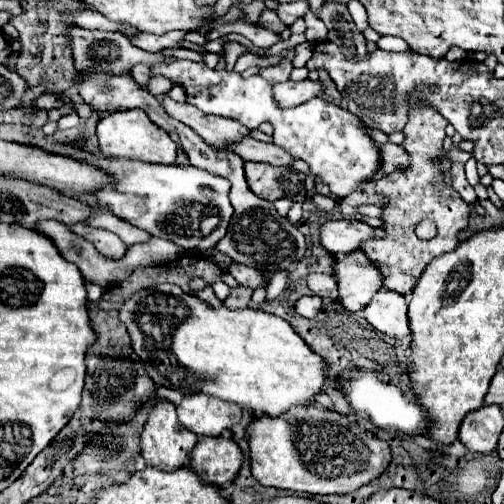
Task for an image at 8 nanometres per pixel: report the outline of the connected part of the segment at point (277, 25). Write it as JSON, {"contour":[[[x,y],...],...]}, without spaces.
{"contour":[[[263,10],[261,18],[259,18],[259,24],[261,24],[263,28],[267,28],[267,30],[277,32],[277,34],[281,34],[283,28],[285,28],[285,24],[279,20],[277,12],[273,12],[273,10]]]}

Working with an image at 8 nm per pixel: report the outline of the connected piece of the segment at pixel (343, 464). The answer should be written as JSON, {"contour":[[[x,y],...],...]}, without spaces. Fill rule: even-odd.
{"contour":[[[295,406],[285,416],[255,418],[247,428],[249,450],[251,450],[251,472],[263,486],[273,486],[281,490],[307,492],[307,494],[351,494],[357,488],[379,478],[391,462],[391,446],[367,432],[355,422],[349,422],[347,416],[341,416],[331,410],[321,410],[317,406]]]}

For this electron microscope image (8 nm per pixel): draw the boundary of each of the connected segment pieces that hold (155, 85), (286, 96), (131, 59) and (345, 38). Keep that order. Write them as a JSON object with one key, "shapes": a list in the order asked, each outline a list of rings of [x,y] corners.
{"shapes":[[[[163,76],[152,77],[148,84],[148,90],[153,96],[167,93],[171,88],[171,81]]],[[[311,80],[283,82],[283,84],[273,86],[273,96],[279,108],[291,108],[319,96],[319,90],[321,90],[319,82],[311,82]]],[[[73,28],[71,40],[73,40],[75,68],[79,72],[89,72],[89,70],[91,72],[123,72],[123,70],[131,70],[137,64],[137,54],[143,53],[152,61],[149,63],[151,66],[157,63],[171,63],[176,60],[173,56],[165,56],[160,52],[151,53],[133,46],[121,32],[101,32],[101,30]]],[[[325,2],[323,8],[321,8],[319,18],[325,22],[325,26],[329,30],[327,38],[331,42],[335,42],[347,58],[359,62],[359,60],[363,60],[363,58],[369,56],[367,40],[357,30],[357,26],[353,24],[353,20],[351,20],[345,4]]]]}

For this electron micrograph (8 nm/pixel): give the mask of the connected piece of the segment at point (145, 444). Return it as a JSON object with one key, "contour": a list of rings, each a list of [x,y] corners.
{"contour":[[[159,400],[155,404],[153,412],[149,414],[149,420],[145,422],[145,428],[141,434],[141,456],[147,466],[153,466],[153,468],[159,468],[165,472],[173,472],[173,470],[185,468],[191,462],[189,456],[197,442],[199,442],[199,438],[191,430],[187,430],[179,424],[175,404],[169,400]]]}

